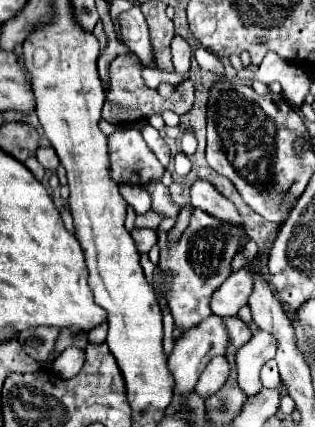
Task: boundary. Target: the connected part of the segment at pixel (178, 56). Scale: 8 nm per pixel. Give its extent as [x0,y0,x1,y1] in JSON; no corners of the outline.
[170,35,192,73]

